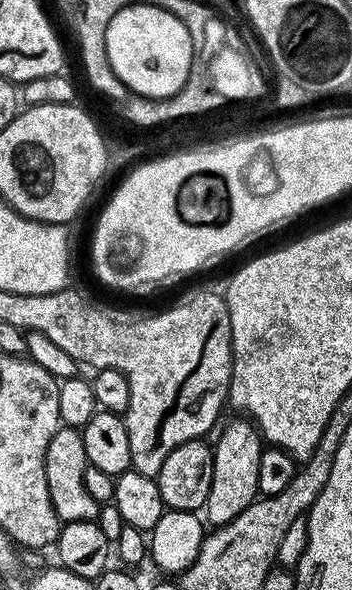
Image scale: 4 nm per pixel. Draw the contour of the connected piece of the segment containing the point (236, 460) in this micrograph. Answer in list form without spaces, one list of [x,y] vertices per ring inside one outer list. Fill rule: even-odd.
[[[236,417],[233,423],[226,424],[220,440],[215,440],[214,481],[210,481],[210,497],[203,508],[207,522],[213,528],[222,527],[234,521],[244,509],[258,499],[260,490],[258,461],[261,450],[262,440],[255,423],[244,417]]]

